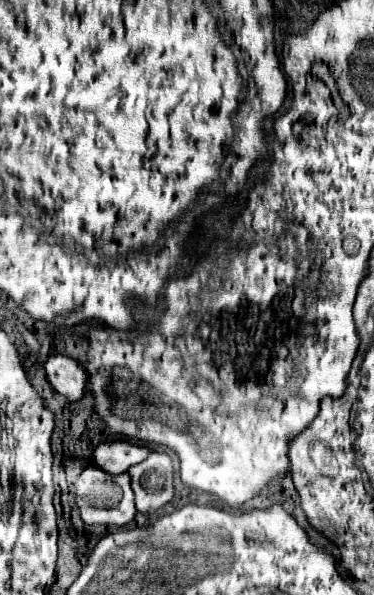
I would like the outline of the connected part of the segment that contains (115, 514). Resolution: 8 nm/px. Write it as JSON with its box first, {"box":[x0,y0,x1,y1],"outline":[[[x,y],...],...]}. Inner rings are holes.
{"box":[76,467,136,527],"outline":[[[86,467],[80,475],[80,487],[76,489],[76,505],[80,507],[80,515],[82,521],[86,525],[118,525],[124,527],[128,525],[134,517],[136,517],[136,509],[134,509],[134,493],[130,487],[130,477],[122,475],[122,477],[114,477],[108,471],[102,471],[100,467]]]}

